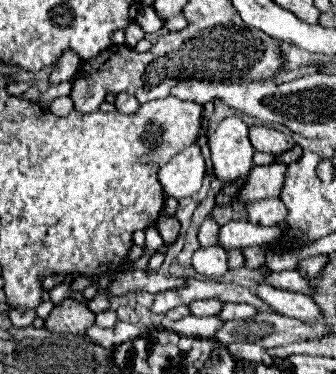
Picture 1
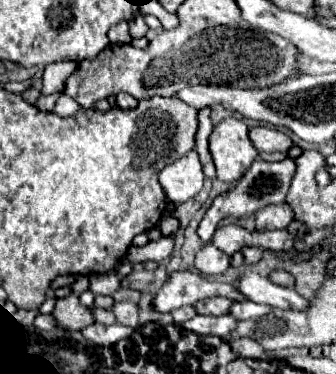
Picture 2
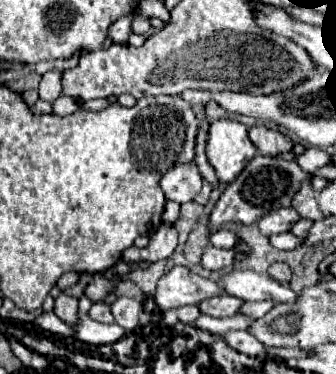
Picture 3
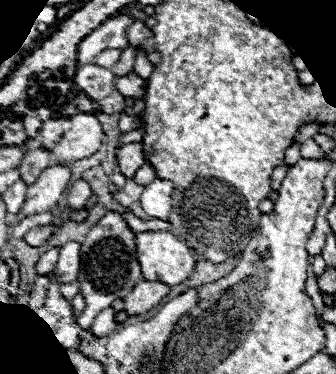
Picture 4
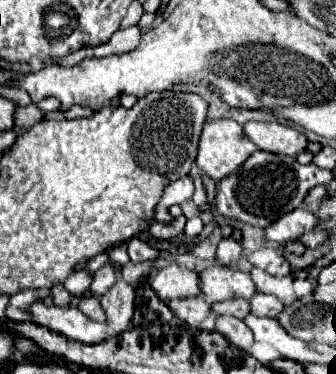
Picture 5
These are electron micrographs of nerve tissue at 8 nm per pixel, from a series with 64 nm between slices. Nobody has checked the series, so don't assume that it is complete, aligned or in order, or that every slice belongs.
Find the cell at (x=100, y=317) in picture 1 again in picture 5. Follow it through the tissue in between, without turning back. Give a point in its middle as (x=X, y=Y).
(x=91, y=307)

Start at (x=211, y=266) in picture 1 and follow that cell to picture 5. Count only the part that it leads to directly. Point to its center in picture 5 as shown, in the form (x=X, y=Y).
(x=229, y=251)

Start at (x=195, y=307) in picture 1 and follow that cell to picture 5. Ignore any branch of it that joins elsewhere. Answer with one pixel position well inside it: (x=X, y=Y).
(x=239, y=308)

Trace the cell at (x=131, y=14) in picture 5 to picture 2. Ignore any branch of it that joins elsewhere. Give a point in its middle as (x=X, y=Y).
(x=119, y=35)

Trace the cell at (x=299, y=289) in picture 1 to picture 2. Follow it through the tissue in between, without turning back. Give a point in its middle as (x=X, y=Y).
(x=282, y=278)

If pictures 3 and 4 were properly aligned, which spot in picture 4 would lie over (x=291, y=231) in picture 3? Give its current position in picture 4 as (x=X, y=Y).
(x=58, y=263)

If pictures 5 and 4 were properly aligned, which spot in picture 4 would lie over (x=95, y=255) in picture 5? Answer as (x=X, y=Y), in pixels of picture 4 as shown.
(x=154, y=86)

